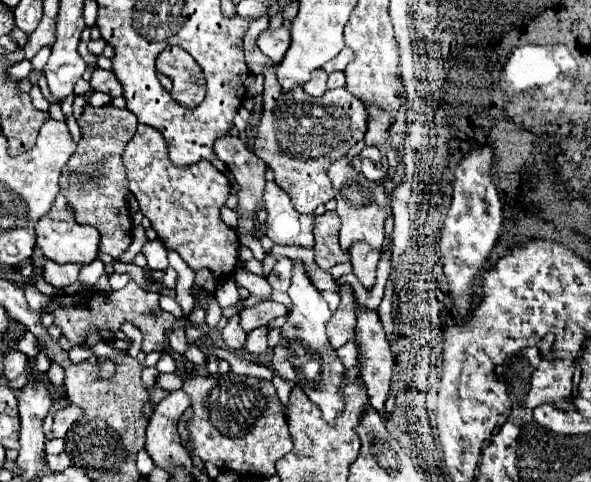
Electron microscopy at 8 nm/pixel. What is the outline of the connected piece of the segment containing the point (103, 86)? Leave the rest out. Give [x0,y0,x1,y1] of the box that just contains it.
[90,70,122,98]

